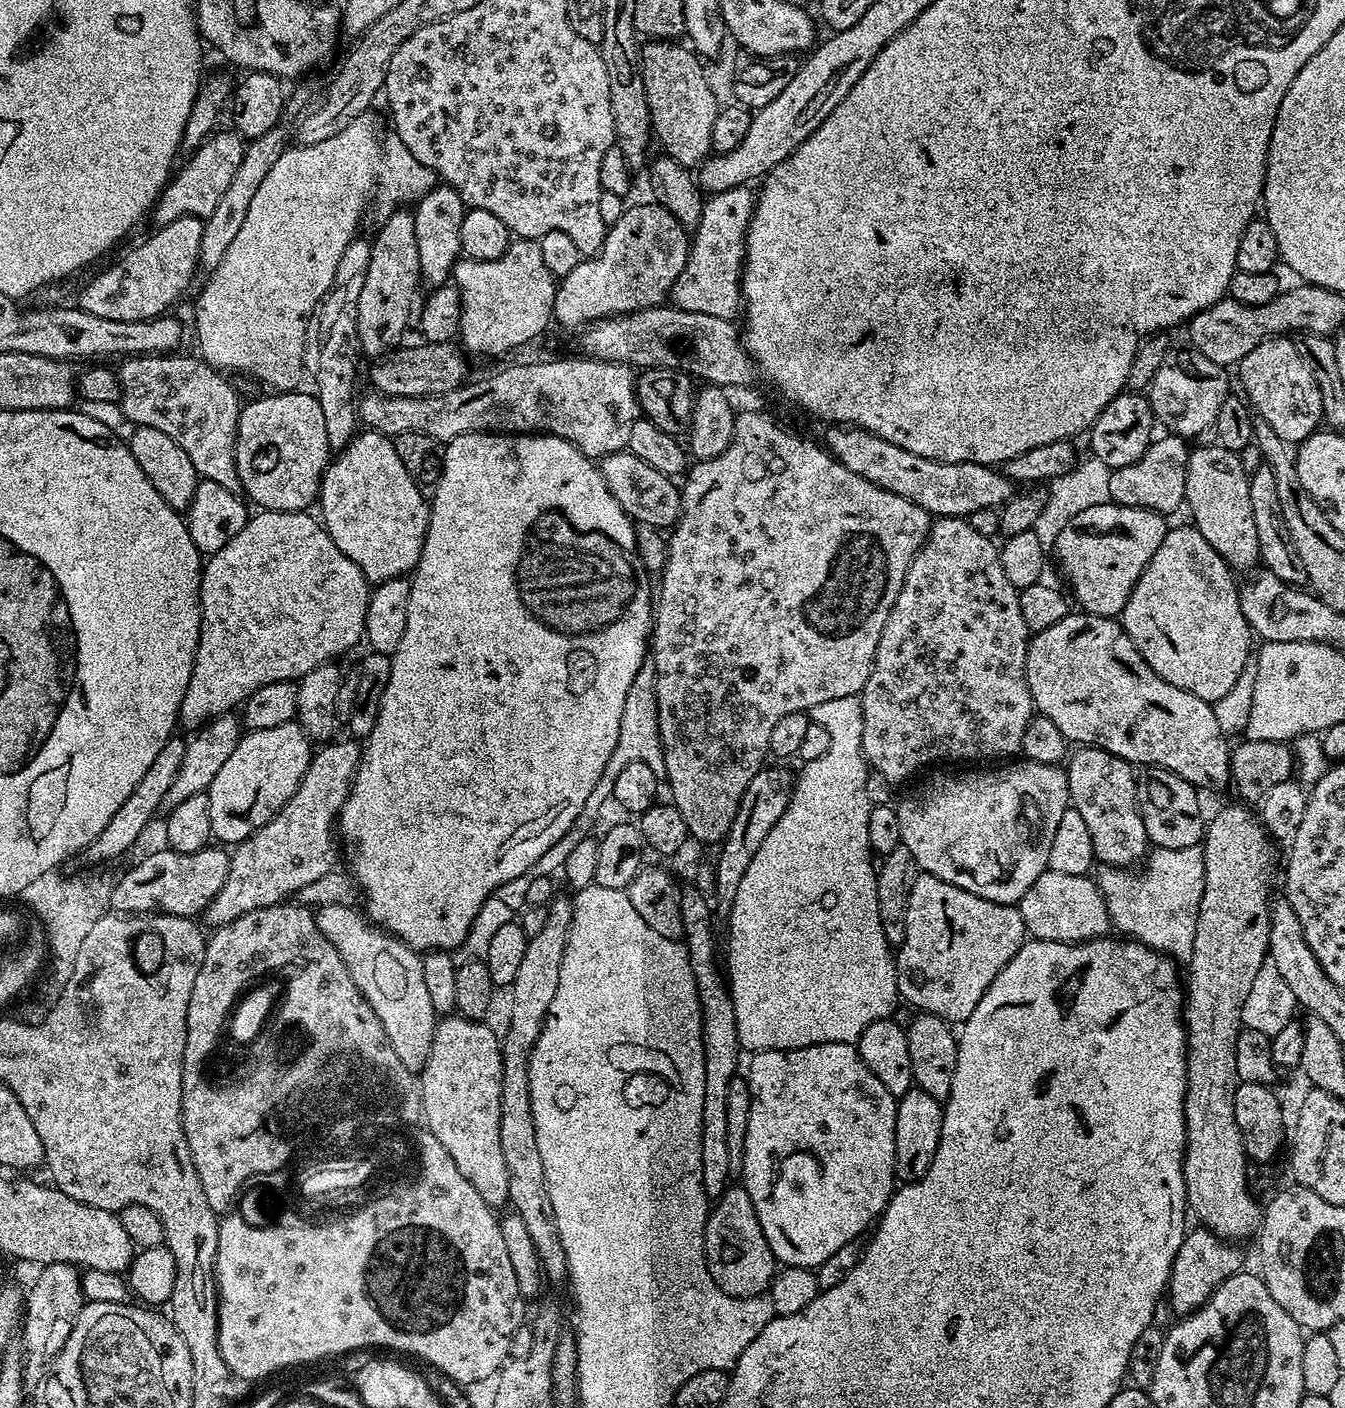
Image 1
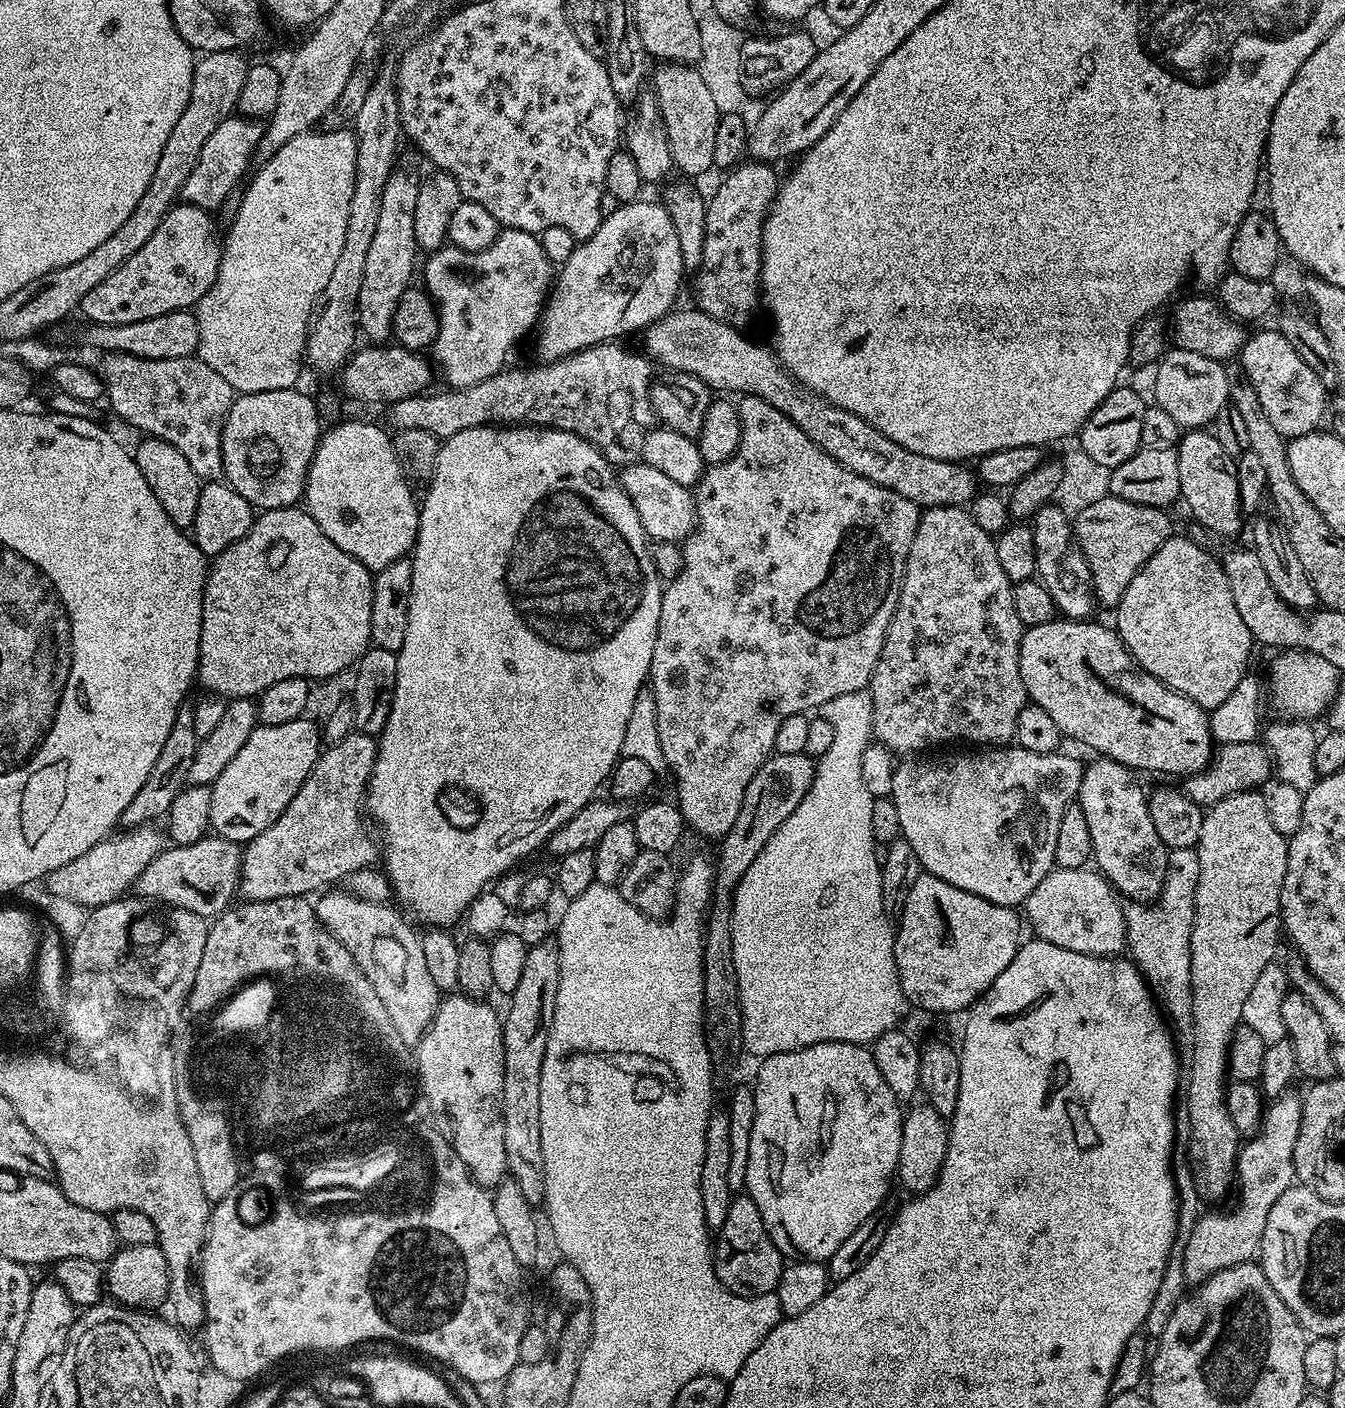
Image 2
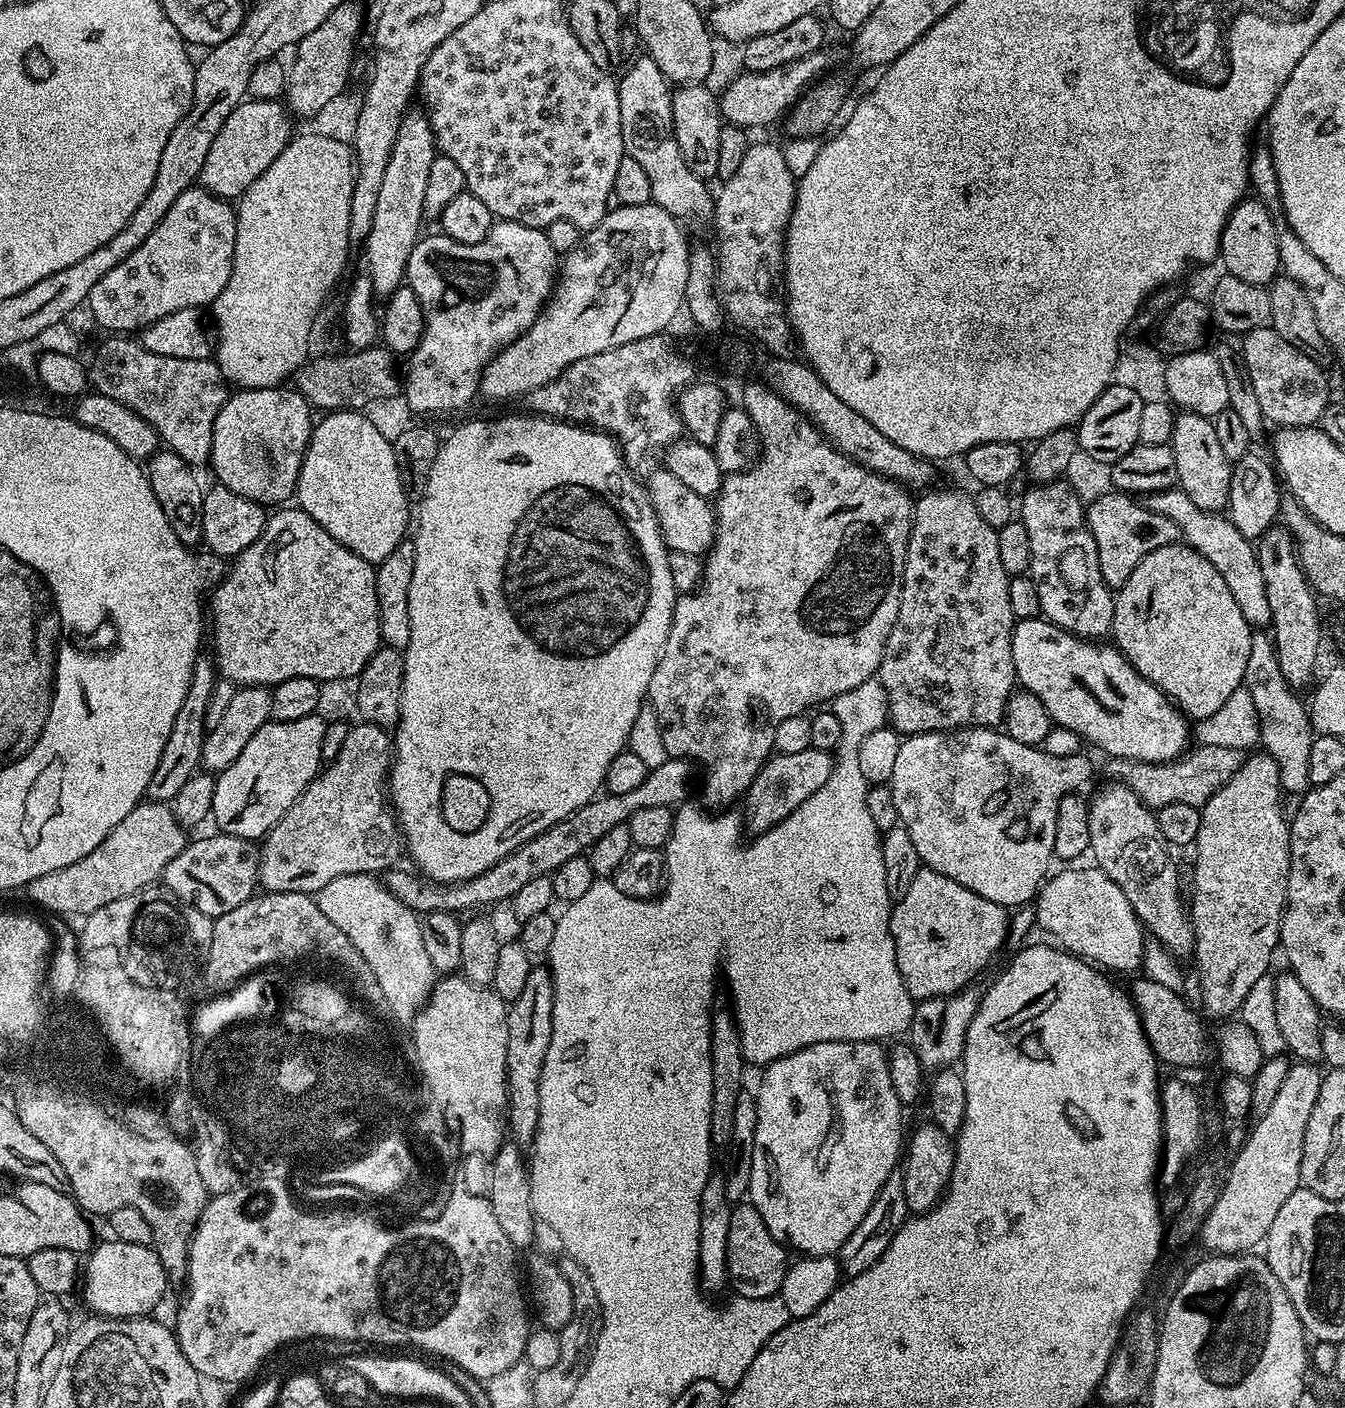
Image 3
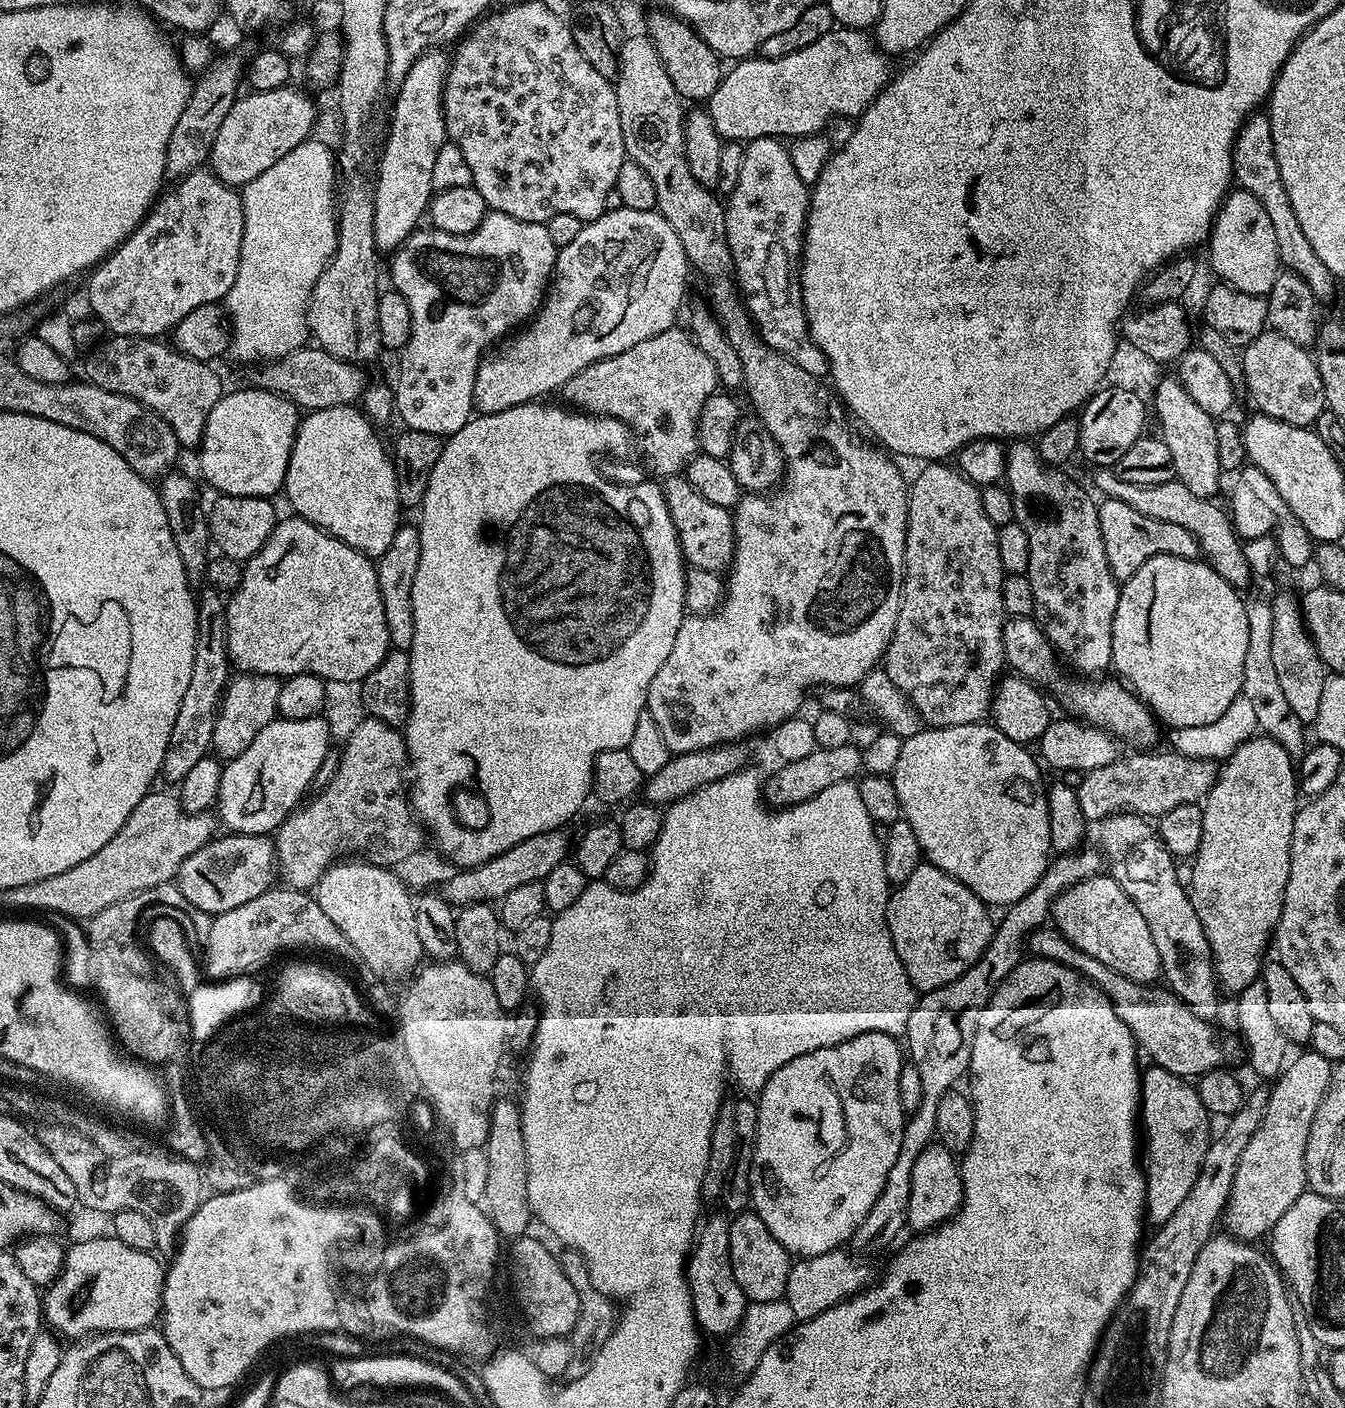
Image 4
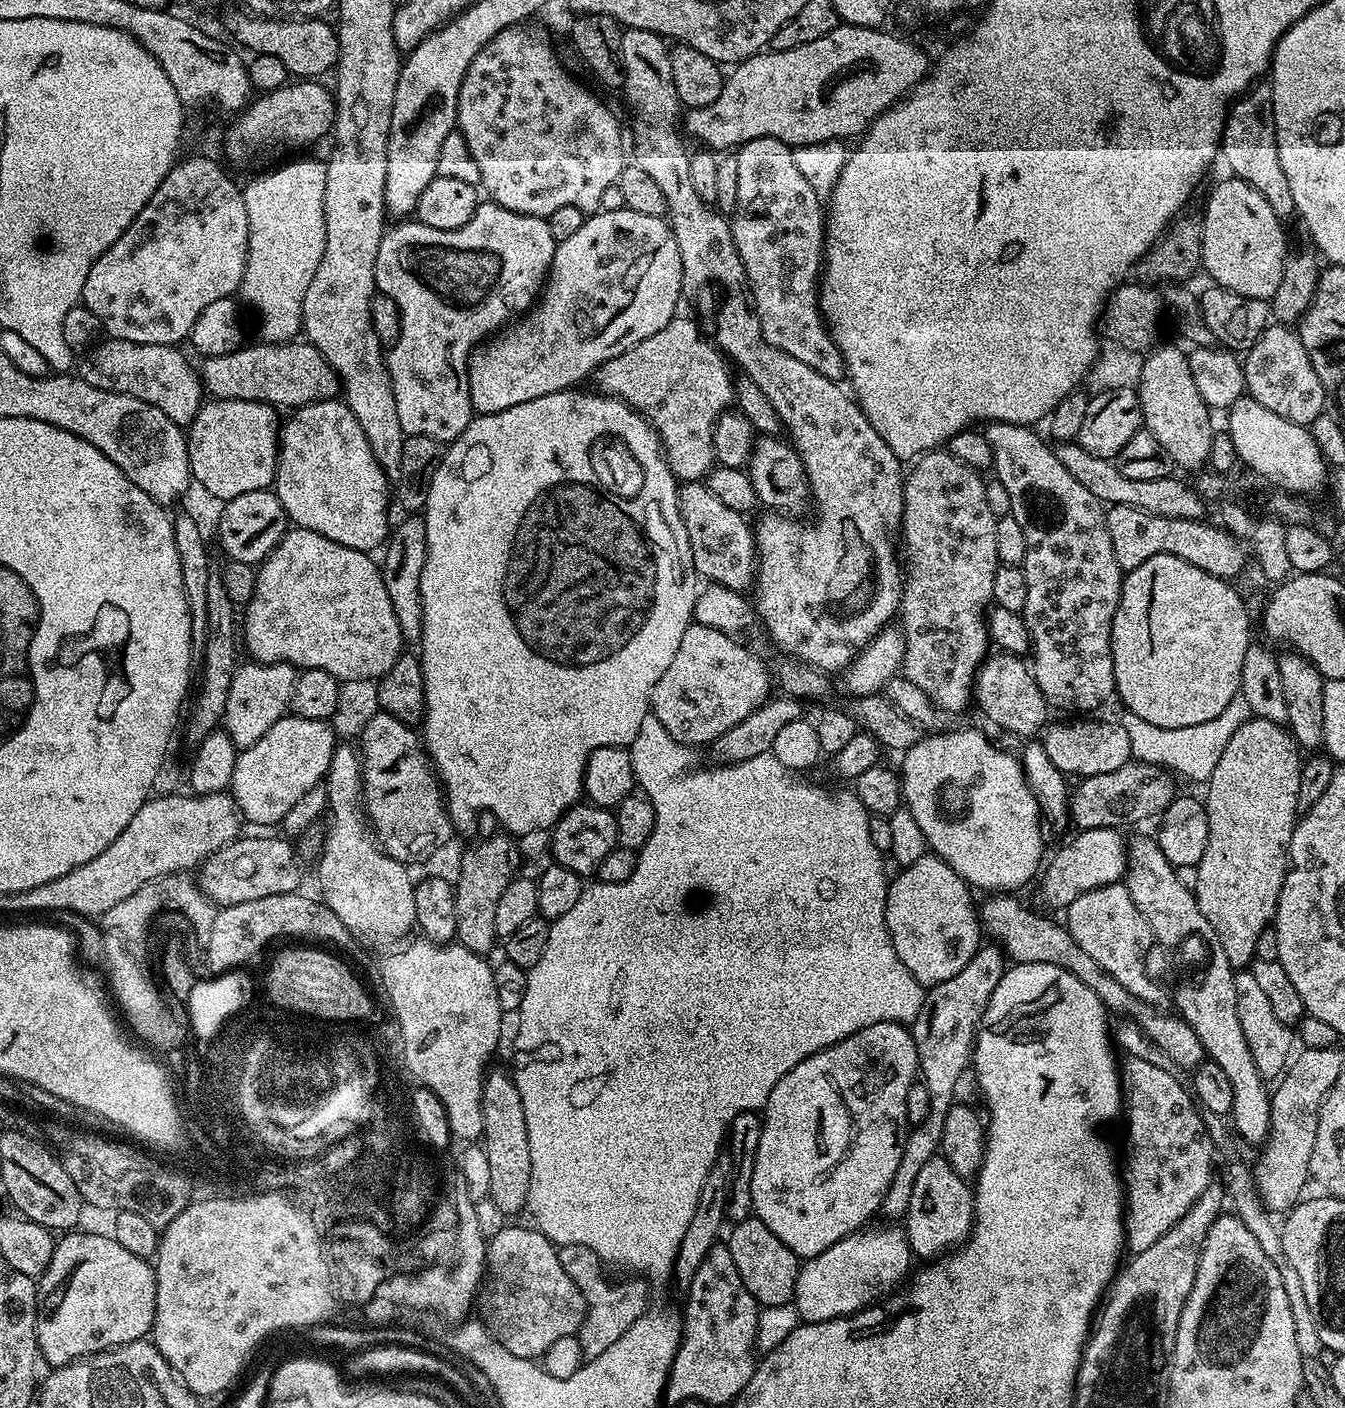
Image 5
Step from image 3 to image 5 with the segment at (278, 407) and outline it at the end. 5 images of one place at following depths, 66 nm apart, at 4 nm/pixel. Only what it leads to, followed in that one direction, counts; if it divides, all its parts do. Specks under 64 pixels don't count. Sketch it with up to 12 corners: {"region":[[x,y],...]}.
{"region":[[209,399],[188,471],[220,502],[271,489],[282,416]]}

